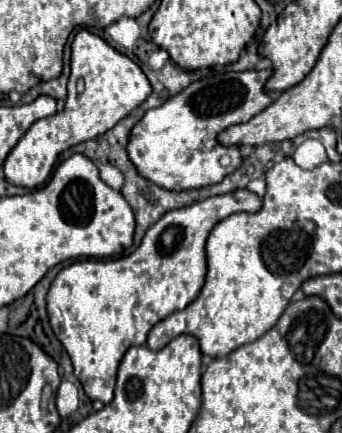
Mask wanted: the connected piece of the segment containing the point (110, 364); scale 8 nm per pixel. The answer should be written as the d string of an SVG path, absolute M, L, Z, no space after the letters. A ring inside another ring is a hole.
M234 190L222 196L212 196L200 202L194 202L190 206L170 210L166 212L156 224L152 224L138 246L132 254L122 256L122 258L112 258L109 260L84 259L74 262L58 272L54 278L50 290L48 290L48 316L50 316L50 326L56 334L56 338L62 342L66 348L72 364L74 364L74 374L82 382L84 392L90 400L100 400L108 404L114 394L114 384L116 384L116 370L130 346L144 344L150 328L170 316L172 312L184 310L200 292L206 276L206 238L210 230L224 218L236 212L258 212L262 208L262 200L258 194L250 190Z

